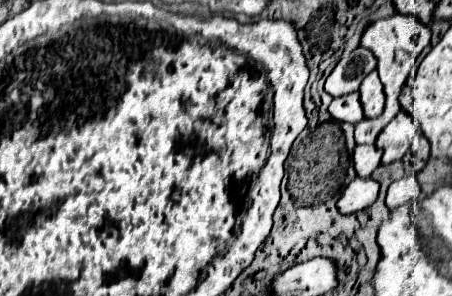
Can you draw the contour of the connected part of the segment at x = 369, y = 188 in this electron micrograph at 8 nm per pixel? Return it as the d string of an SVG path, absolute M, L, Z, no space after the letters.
M354 178L344 190L340 200L336 202L336 208L340 214L354 214L374 204L378 198L380 184L372 178Z

